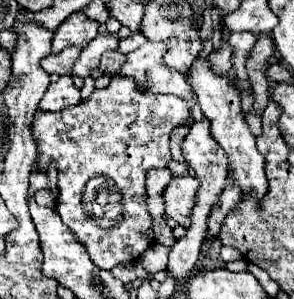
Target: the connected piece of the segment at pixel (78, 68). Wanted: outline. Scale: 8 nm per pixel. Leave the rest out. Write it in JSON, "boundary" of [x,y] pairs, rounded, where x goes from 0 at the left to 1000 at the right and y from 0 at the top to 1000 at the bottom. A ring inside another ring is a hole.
{"boundary":[[[354,110],[354,117],[333,117],[320,137],[306,137],[272,191],[259,197],[252,224],[245,224],[245,251],[265,251],[265,258],[299,258],[313,231],[327,231],[340,217],[340,184],[367,164],[395,164],[401,157],[401,124],[395,117],[374,117],[374,110]]]}

